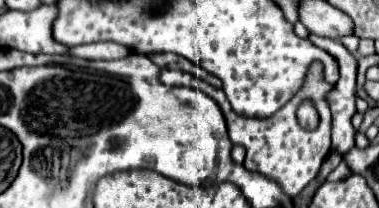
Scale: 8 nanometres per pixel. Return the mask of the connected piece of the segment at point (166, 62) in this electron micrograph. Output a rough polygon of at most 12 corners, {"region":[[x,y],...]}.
{"region":[[173,53],[149,54],[159,68],[189,72],[217,88],[221,80]]}

